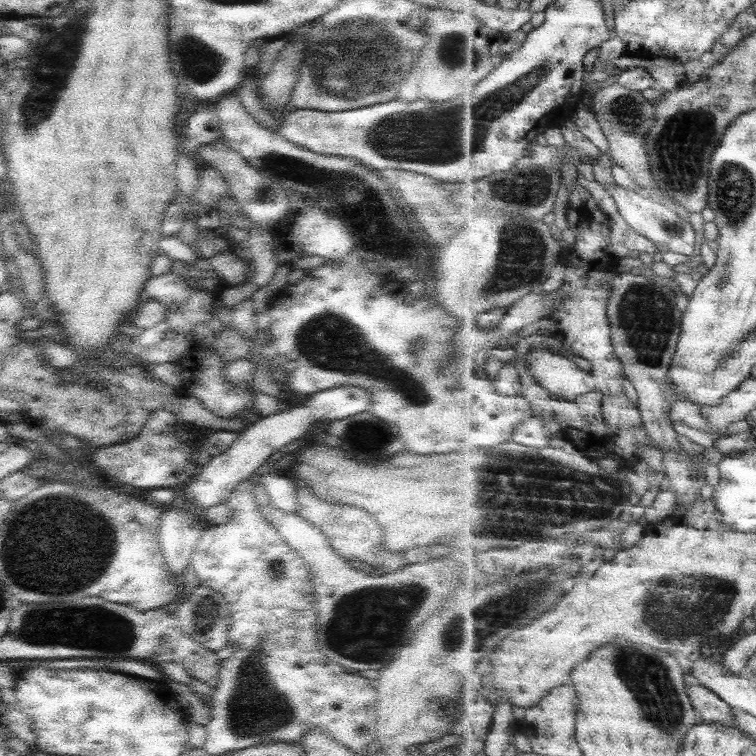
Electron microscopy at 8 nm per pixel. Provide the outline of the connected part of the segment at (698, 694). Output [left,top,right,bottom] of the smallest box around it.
[686,682,735,727]

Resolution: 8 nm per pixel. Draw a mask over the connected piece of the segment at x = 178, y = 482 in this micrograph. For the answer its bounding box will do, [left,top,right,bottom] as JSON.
[93,410,196,489]

